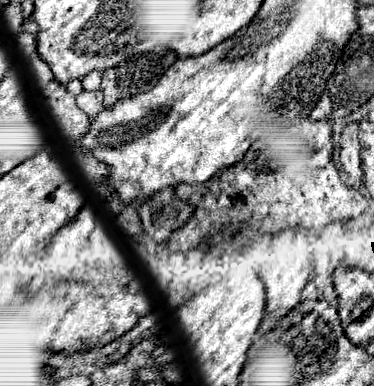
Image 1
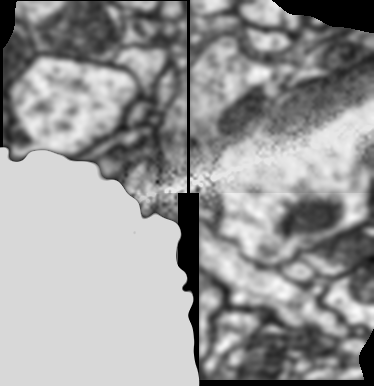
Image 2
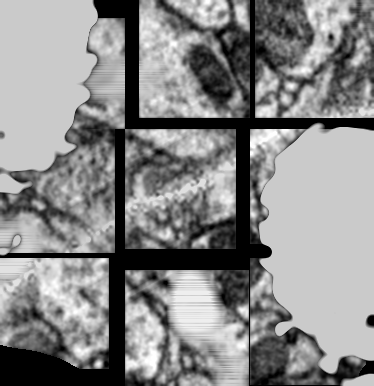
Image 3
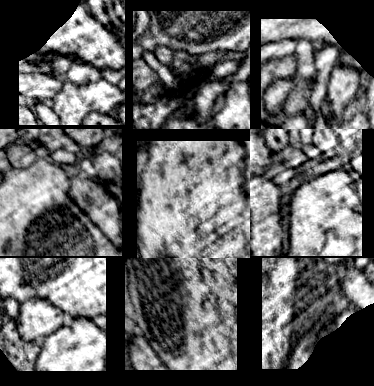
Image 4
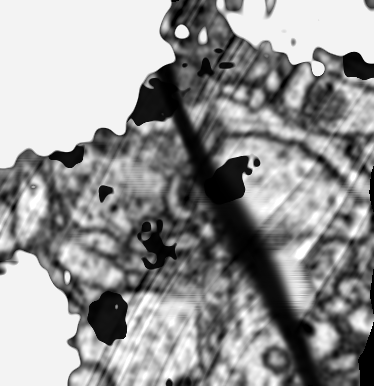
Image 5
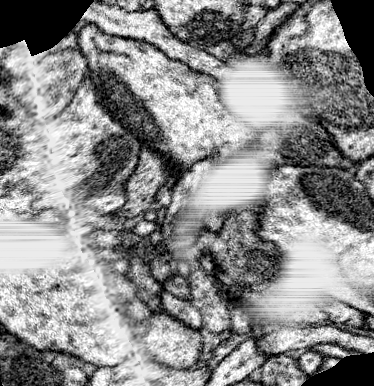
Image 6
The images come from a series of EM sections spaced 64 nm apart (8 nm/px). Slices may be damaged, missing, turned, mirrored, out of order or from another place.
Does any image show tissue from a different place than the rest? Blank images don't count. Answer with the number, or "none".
4

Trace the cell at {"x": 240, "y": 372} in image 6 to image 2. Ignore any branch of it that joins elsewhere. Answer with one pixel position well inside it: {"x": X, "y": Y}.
{"x": 271, "y": 41}

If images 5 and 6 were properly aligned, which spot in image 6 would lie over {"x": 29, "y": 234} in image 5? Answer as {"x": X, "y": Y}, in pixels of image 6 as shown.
{"x": 221, "y": 376}

